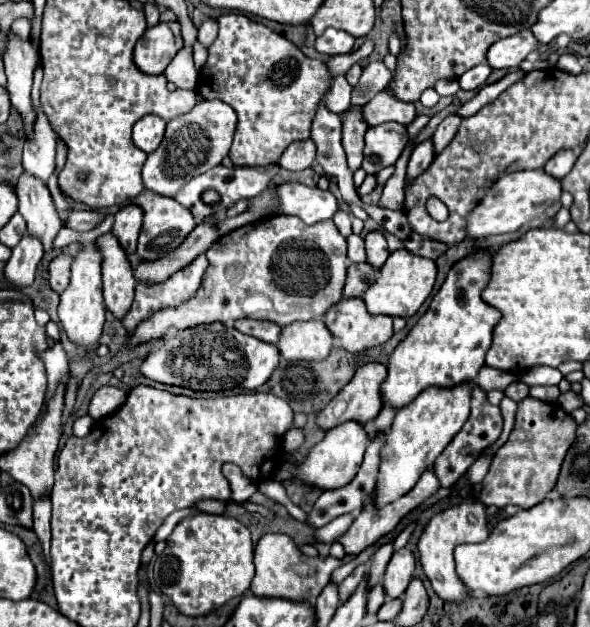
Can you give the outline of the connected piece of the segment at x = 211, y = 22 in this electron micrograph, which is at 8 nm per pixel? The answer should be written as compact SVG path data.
M207 18L199 28L199 40L203 46L209 46L217 38L217 18Z

